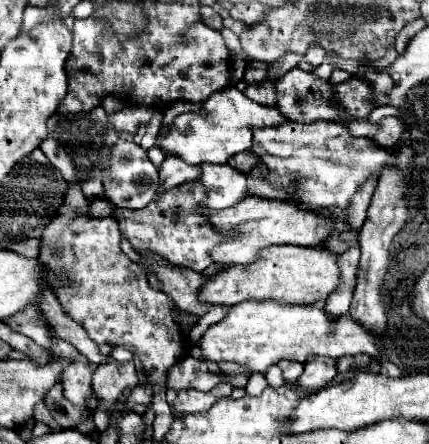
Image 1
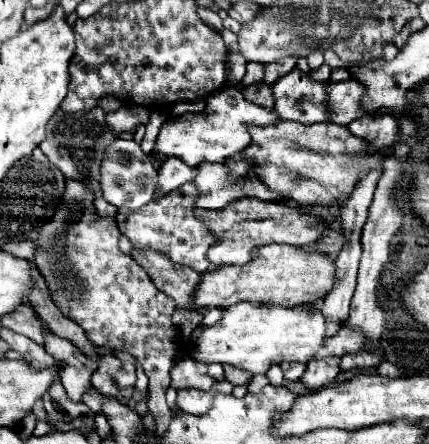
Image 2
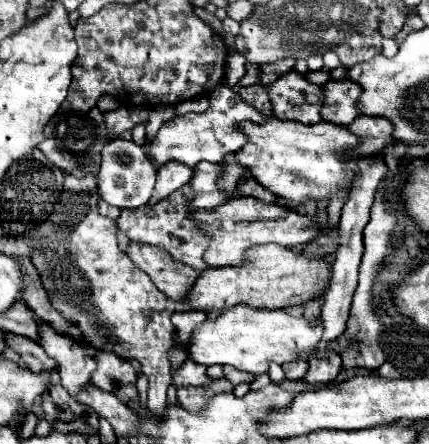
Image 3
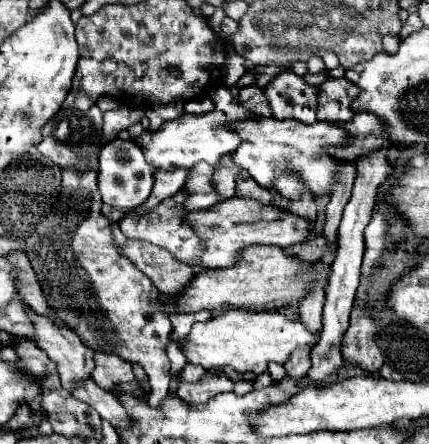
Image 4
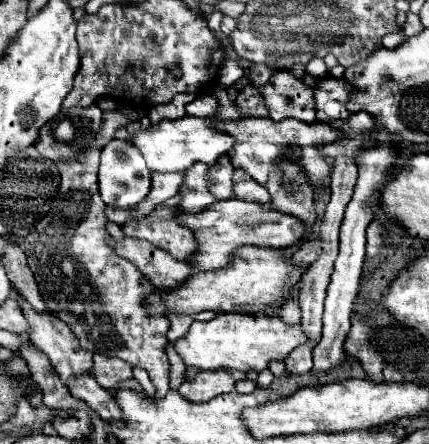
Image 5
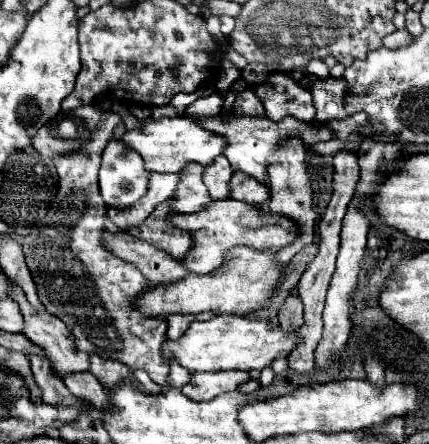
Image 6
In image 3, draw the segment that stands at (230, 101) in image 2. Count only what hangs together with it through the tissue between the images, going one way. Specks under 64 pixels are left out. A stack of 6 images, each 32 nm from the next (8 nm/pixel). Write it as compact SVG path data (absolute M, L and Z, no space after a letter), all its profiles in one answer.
M226 84L216 86L216 92L210 92L208 98L210 98L210 108L206 112L182 114L162 124L162 128L150 142L150 150L146 154L148 160L152 160L158 166L166 166L168 162L180 162L188 168L194 168L202 160L210 164L220 164L226 154L238 152L238 148L244 144L244 136L238 128L240 122L250 120L250 122L262 124L264 120L268 120L268 116L264 116L262 112L256 112L256 108L252 108L250 104L244 104L244 100L240 100L240 94L236 94Z

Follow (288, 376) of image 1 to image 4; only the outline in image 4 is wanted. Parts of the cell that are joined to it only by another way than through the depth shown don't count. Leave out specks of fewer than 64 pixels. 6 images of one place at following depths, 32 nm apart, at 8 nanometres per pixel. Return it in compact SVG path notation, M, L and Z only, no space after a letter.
M298 348L292 354L292 358L288 358L288 364L284 364L288 376L294 376L294 378L308 374L310 366L312 366L312 362L310 362L310 348Z

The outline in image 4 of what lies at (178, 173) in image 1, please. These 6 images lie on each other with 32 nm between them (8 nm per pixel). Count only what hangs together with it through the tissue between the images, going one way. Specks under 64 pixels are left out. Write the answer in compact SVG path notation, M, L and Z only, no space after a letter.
M172 170L172 172L156 172L154 174L154 188L152 194L144 204L140 204L138 212L150 212L156 204L160 204L166 198L172 198L186 182L188 170Z

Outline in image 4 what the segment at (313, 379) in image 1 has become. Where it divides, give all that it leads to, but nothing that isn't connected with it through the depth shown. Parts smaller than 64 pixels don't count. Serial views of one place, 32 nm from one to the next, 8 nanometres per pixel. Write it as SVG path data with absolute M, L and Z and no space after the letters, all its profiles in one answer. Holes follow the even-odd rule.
M380 148L380 150L368 152L368 154L362 154L356 160L356 168L358 168L358 178L354 182L352 198L344 208L344 216L342 216L340 230L338 230L338 256L332 264L332 274L330 274L330 280L326 286L326 304L324 304L324 316L322 316L324 328L322 328L320 340L312 348L312 368L310 368L308 376L314 380L334 374L338 370L338 366L342 364L340 346L342 346L342 338L348 330L348 318L352 312L358 284L360 284L360 266L362 266L362 256L364 256L364 228L368 226L368 222L372 218L372 208L376 204L378 190L392 172L392 166L388 160L388 150ZM360 162L364 162L364 166L360 166Z

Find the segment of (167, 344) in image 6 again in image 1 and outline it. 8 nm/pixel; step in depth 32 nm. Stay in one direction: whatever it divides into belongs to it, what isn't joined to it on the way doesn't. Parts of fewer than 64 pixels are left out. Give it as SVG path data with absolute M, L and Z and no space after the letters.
M240 302L228 310L228 314L212 324L200 338L200 350L204 360L212 362L236 362L246 366L250 372L266 372L268 366L280 360L306 362L310 356L354 356L368 354L372 358L382 358L380 338L374 338L366 328L350 320L350 316L340 316L332 322L320 306L304 304L280 304L280 302Z

